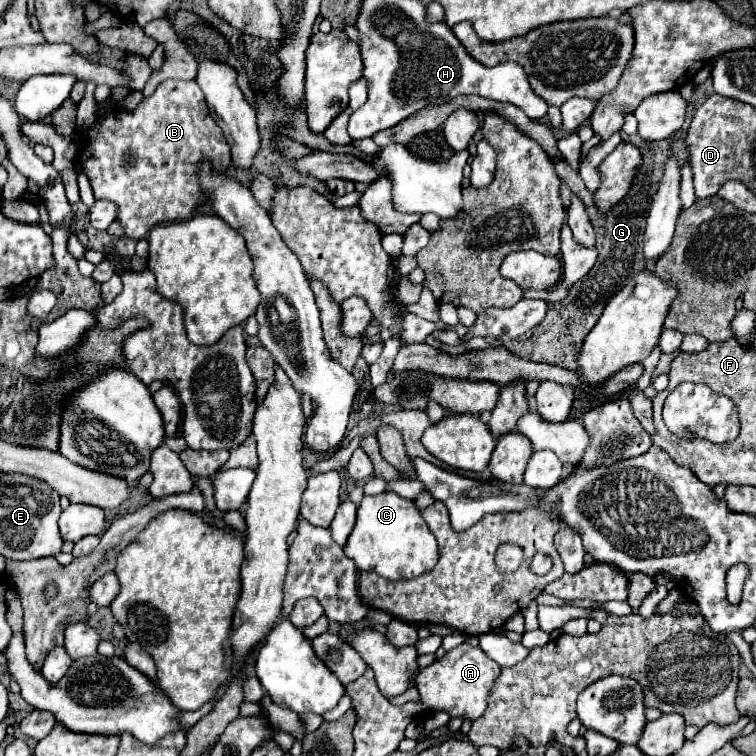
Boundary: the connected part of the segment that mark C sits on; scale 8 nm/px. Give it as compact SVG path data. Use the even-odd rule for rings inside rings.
M382 492L364 496L356 526L344 546L348 558L354 560L358 570L376 572L388 580L408 580L430 572L438 562L438 544L420 510L412 500L400 498L396 492Z

